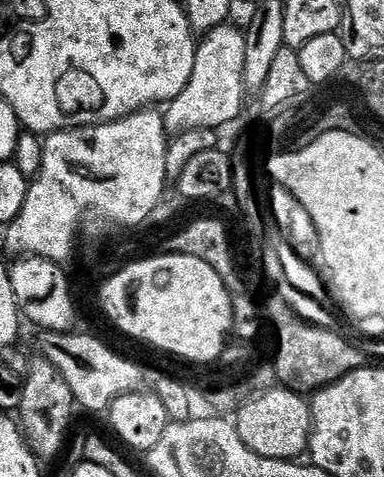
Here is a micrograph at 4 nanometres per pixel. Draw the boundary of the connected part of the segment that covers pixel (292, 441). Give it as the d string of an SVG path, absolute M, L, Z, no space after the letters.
M279 385L239 408L233 422L241 441L261 457L295 461L308 450L311 442L311 404L297 391Z

